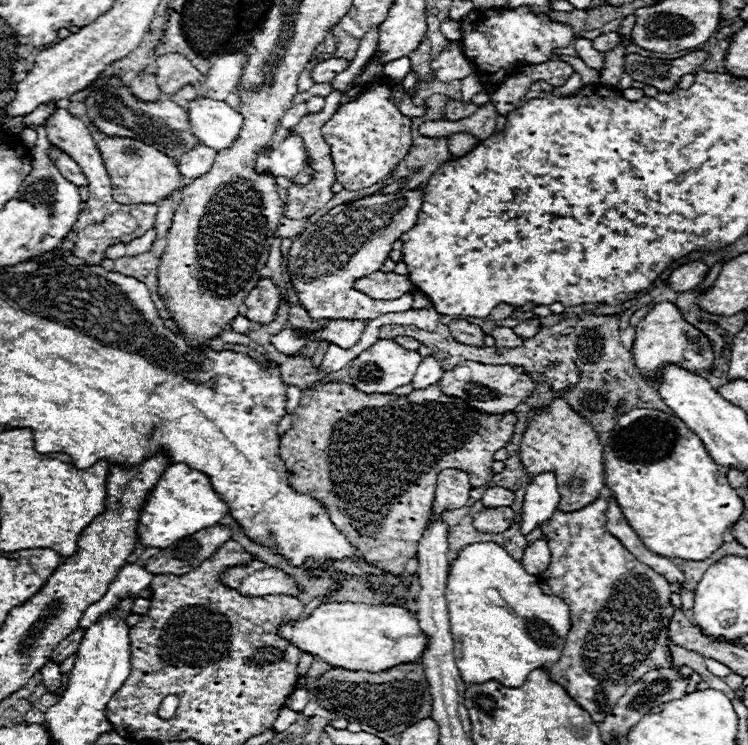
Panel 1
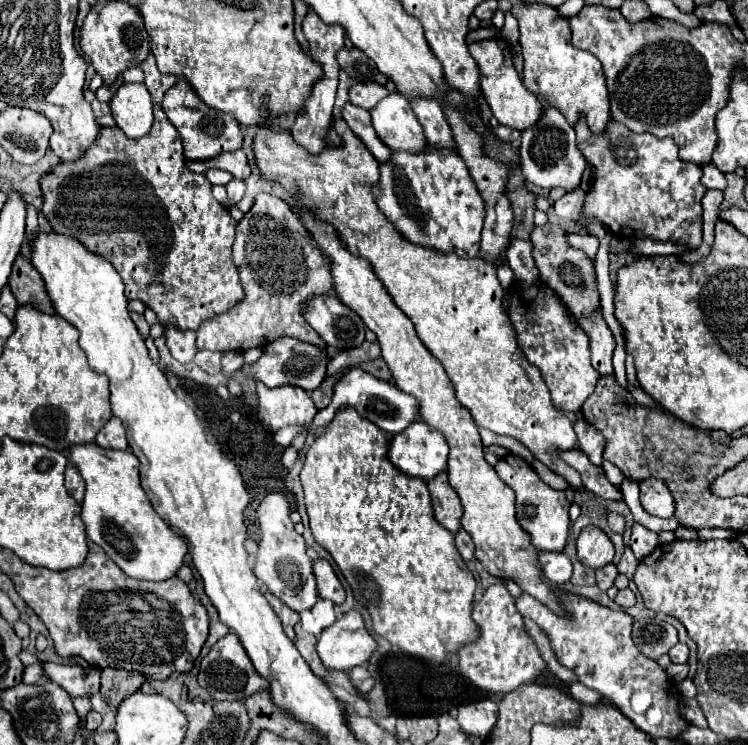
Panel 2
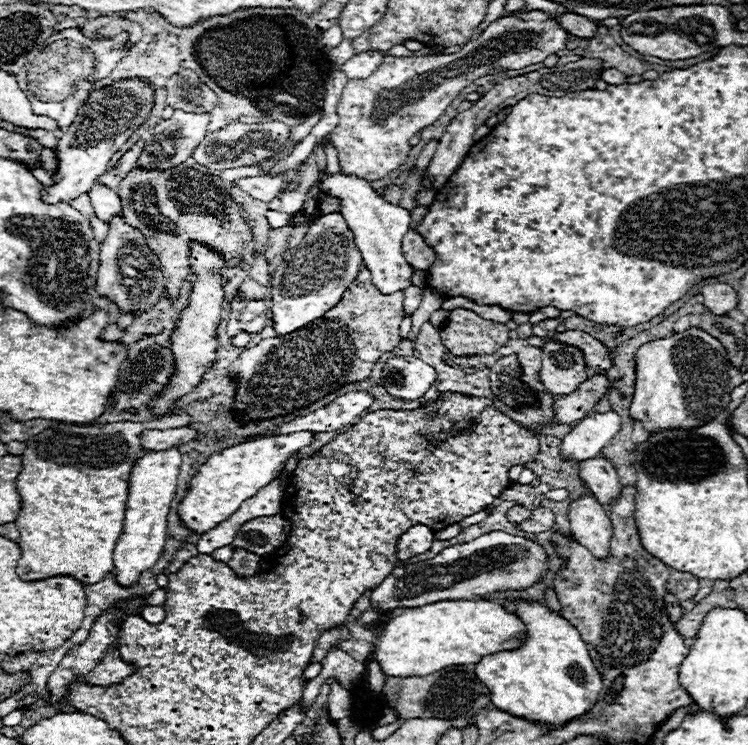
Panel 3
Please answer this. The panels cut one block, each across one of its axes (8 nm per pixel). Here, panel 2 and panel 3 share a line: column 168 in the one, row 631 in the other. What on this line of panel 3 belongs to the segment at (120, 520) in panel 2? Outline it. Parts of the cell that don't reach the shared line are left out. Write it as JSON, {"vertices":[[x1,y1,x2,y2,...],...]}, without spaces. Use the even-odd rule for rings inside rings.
{"vertices":[[522,602,522,604,506,604,504,608,516,610,516,614,528,624,528,632,526,632,524,644,516,652,498,652,498,654,486,656,484,660,480,660,476,664,474,672,476,672,478,680,488,686,492,704,498,710,504,710,512,716,536,722,540,726,548,726,548,728,564,726,572,718,580,718,586,712,590,712,592,706,598,702,598,696,602,690,602,676,600,676,598,668,592,664,588,646,580,638,580,632,576,632,576,628,572,628,572,624,568,624,568,620,564,620,562,616,558,616,556,612,552,612,540,604,524,604]]}

